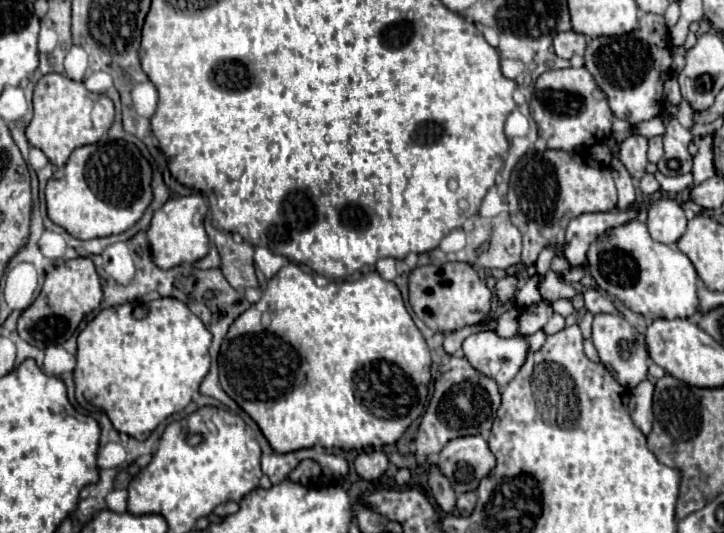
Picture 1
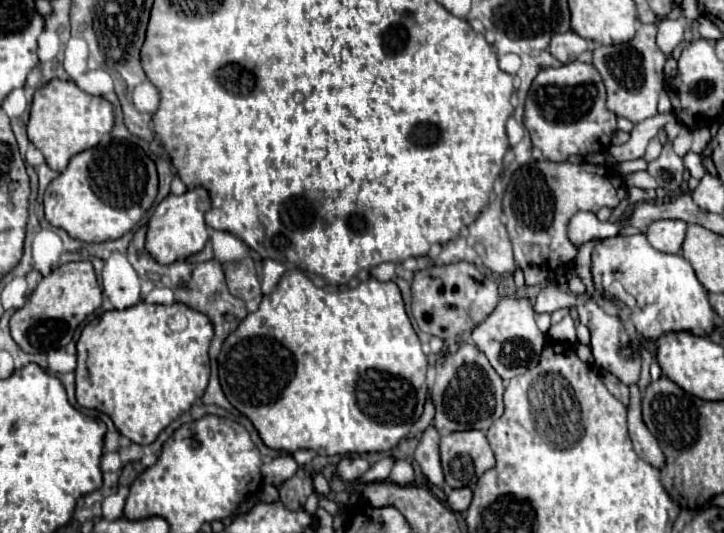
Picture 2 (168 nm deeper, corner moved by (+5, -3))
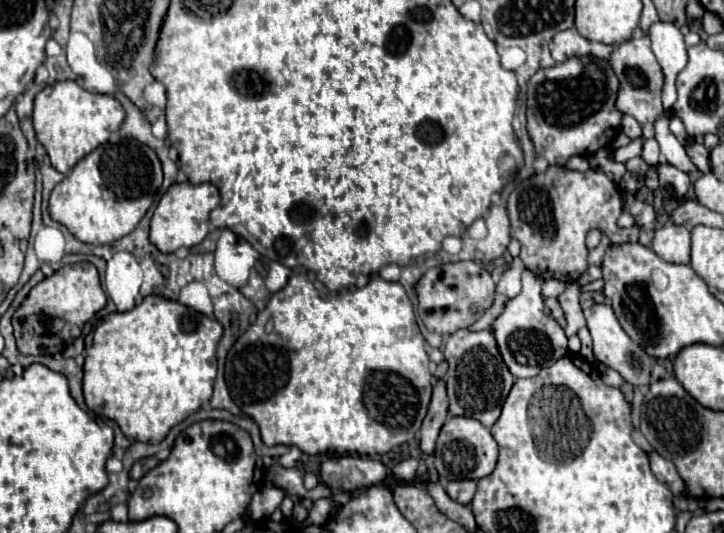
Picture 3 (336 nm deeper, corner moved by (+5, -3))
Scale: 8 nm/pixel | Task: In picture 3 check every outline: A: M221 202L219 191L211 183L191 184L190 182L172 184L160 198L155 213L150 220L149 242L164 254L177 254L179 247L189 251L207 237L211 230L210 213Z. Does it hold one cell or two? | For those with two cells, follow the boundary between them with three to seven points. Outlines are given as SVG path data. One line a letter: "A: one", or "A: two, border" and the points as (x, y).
A: one

